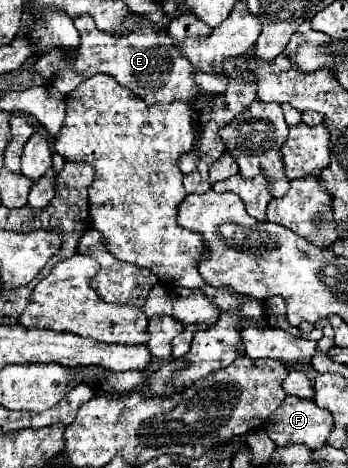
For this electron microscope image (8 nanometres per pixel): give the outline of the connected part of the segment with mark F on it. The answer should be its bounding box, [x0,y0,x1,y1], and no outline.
[265,396,331,450]

